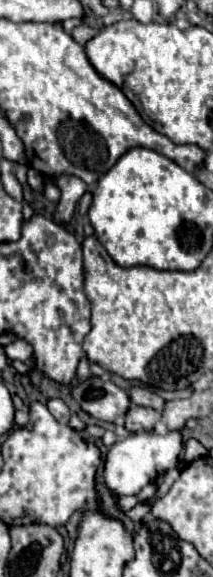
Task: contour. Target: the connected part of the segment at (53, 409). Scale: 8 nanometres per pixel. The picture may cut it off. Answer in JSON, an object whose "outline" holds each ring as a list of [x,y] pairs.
{"outline":[[[59,398],[49,400],[49,402],[47,402],[47,408],[49,408],[49,412],[51,412],[51,414],[61,422],[61,424],[69,424],[71,412],[69,412],[69,408],[65,406],[63,400],[59,400]]]}

